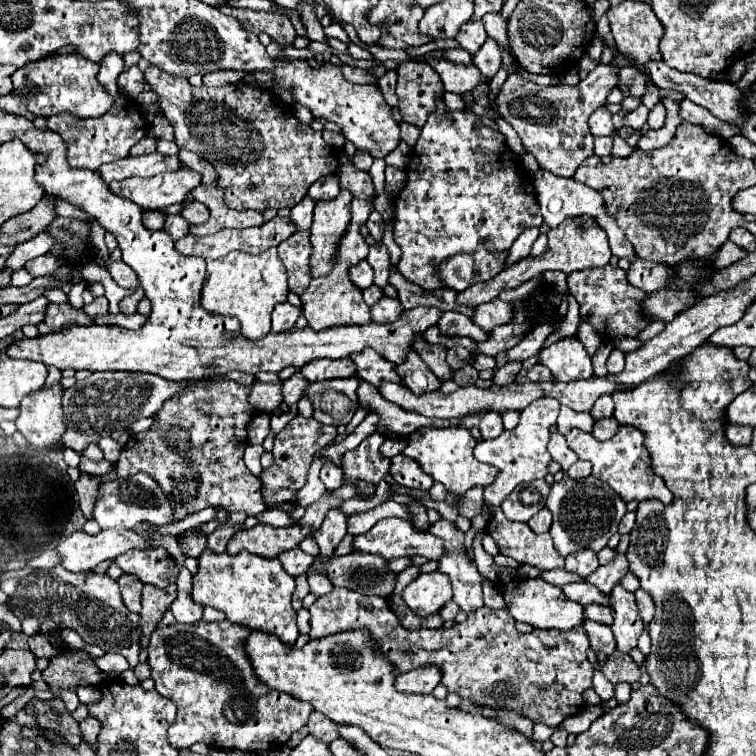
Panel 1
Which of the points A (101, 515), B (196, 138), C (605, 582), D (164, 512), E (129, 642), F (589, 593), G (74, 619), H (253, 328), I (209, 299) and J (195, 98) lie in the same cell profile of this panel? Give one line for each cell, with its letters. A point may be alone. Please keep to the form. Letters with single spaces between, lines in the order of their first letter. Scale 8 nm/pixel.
A D
B J
C
E G
F
H I

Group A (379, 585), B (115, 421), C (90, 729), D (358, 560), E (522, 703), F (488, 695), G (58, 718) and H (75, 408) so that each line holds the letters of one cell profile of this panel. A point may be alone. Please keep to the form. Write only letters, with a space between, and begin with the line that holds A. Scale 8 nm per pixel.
A D
B H
C
E F
G

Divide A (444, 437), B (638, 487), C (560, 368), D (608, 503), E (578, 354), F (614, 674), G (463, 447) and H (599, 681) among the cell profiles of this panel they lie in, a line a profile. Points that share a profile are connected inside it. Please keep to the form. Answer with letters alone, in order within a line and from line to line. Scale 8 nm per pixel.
A G
B
C E
D
F
H

